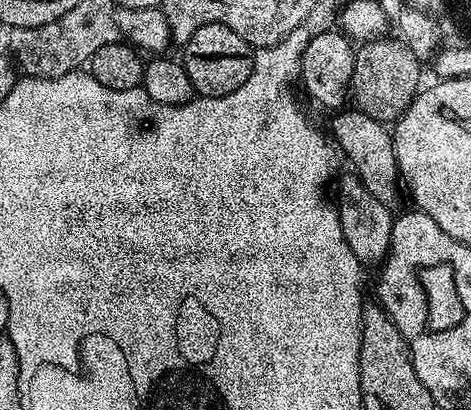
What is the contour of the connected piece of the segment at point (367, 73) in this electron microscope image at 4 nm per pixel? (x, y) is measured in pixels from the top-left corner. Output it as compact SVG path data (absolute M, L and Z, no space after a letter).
M378 38L364 41L353 53L353 86L351 100L356 111L382 122L395 122L411 106L421 91L422 61L417 59L400 38Z

